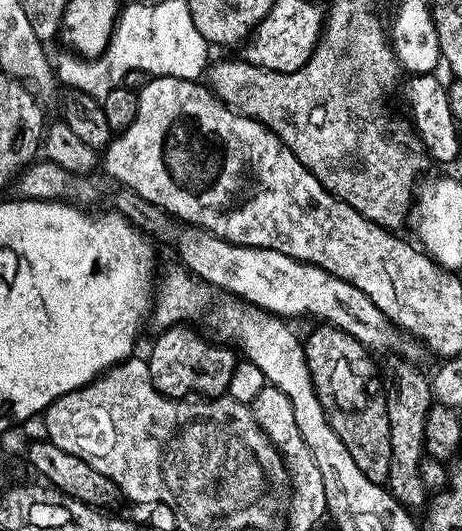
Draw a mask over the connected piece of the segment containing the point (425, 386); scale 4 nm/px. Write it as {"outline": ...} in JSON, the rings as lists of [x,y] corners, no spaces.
{"outline":[[[395,360],[391,364],[391,388],[386,393],[389,414],[389,474],[386,487],[408,510],[422,509],[429,500],[429,489],[421,480],[421,462],[425,455],[425,418],[433,403],[431,380],[411,364]]]}

